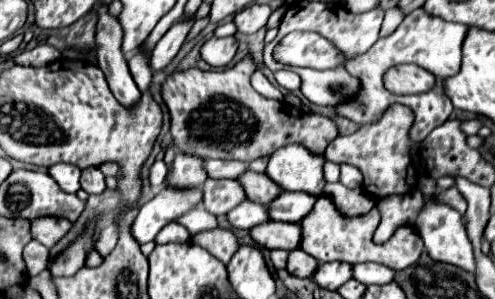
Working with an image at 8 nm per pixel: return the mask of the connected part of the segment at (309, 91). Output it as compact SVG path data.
M293 68L301 76L303 96L317 106L335 106L339 102L355 96L359 82L345 68L335 70L313 70L313 68Z

